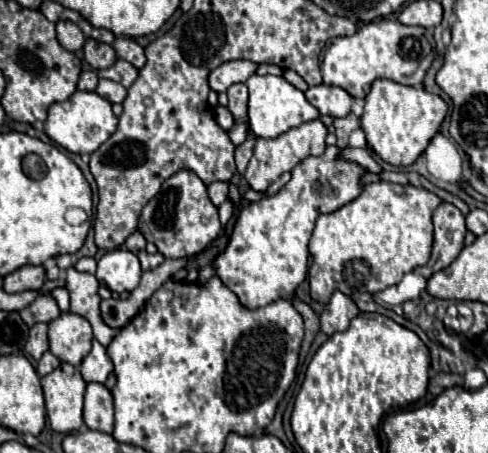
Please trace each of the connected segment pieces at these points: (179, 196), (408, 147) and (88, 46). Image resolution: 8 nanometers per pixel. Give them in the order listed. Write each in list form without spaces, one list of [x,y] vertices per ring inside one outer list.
[[[181,170],[167,178],[159,194],[147,202],[139,218],[139,232],[153,242],[165,258],[187,258],[201,252],[219,230],[219,214],[207,196],[207,186],[189,170]]]
[[[381,78],[373,82],[371,92],[365,98],[361,128],[367,136],[369,148],[373,148],[381,160],[393,166],[409,166],[421,156],[427,142],[431,142],[431,138],[439,132],[447,110],[447,102],[441,96],[427,92],[423,84],[407,86]]]
[[[87,40],[85,42],[85,60],[91,64],[91,68],[95,70],[101,70],[101,68],[109,68],[115,60],[117,60],[117,54],[113,50],[111,44],[105,44],[105,42],[97,42],[97,40]]]

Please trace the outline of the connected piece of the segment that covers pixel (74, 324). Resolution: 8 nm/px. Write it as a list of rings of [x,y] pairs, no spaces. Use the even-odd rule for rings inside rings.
[[[61,312],[59,318],[49,322],[49,346],[61,362],[79,366],[91,350],[91,340],[91,324],[75,312]]]

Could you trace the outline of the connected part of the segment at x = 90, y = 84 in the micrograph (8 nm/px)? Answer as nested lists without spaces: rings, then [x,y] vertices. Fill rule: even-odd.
[[[85,70],[85,72],[81,72],[81,76],[79,76],[77,88],[79,88],[79,90],[95,90],[95,88],[97,88],[97,82],[99,82],[97,72],[95,72],[95,70]]]

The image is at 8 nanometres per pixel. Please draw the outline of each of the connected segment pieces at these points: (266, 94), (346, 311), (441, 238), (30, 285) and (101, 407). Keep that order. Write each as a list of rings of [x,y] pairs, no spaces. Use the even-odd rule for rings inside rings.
[[[253,74],[251,78],[247,78],[245,84],[249,88],[249,110],[247,110],[249,124],[251,124],[251,130],[261,138],[277,138],[291,128],[297,128],[305,122],[319,118],[319,110],[307,102],[305,94],[301,90],[297,90],[295,86],[291,86],[281,76]]]
[[[335,292],[323,308],[321,330],[327,336],[331,336],[339,330],[347,330],[349,320],[355,318],[357,314],[359,314],[359,308],[355,306],[355,302],[349,296],[345,296],[343,292]]]
[[[441,202],[433,214],[435,224],[435,240],[433,240],[433,252],[425,266],[415,268],[415,274],[421,274],[423,278],[429,278],[431,274],[447,268],[457,254],[463,248],[463,236],[467,232],[463,214],[447,202]]]
[[[23,266],[3,278],[3,290],[7,292],[23,292],[23,290],[39,290],[45,284],[43,266]]]
[[[87,384],[83,420],[91,430],[105,434],[113,432],[113,398],[103,384]]]

